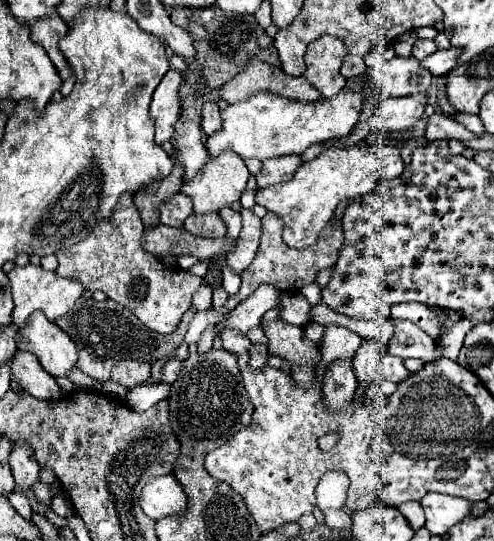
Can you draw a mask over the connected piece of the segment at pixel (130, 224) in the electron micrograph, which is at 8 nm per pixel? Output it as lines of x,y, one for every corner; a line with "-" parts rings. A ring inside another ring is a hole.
127,193
123,195
123,199
119,199
119,207
115,207
111,219
101,219
101,223
91,229
91,235
87,235
87,239
71,247
63,247
55,253
59,261
55,273
79,281
83,289
103,291
107,299
115,303
119,301
145,327
161,335
169,335
179,325
183,313
191,307
191,295
193,291
197,291
203,279
177,265
169,269
161,257
145,251
141,241
143,231
145,227
133,203
133,195

